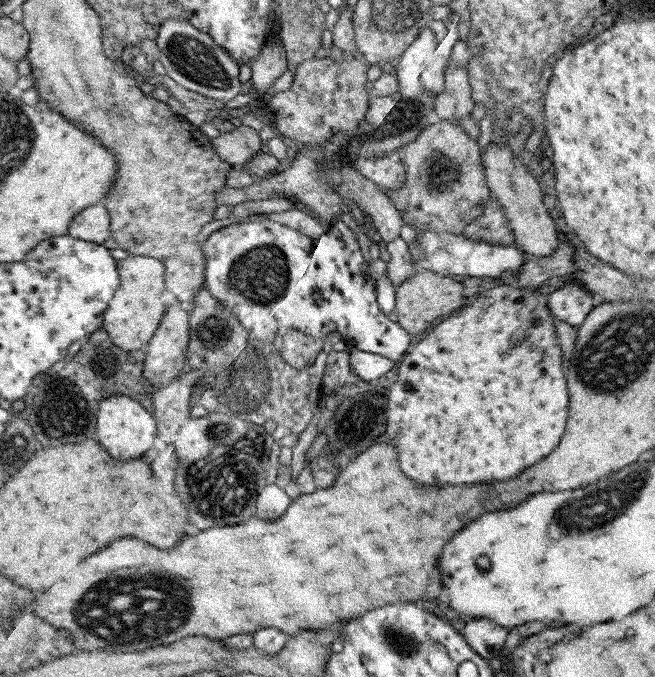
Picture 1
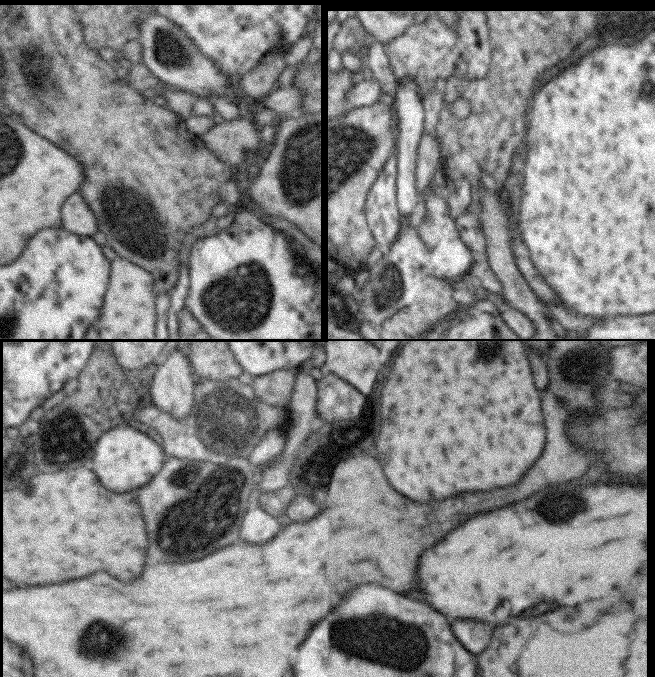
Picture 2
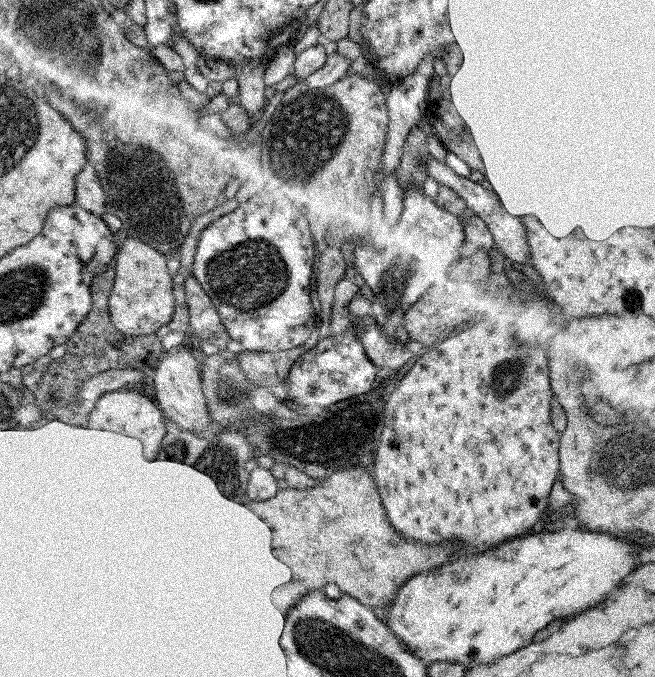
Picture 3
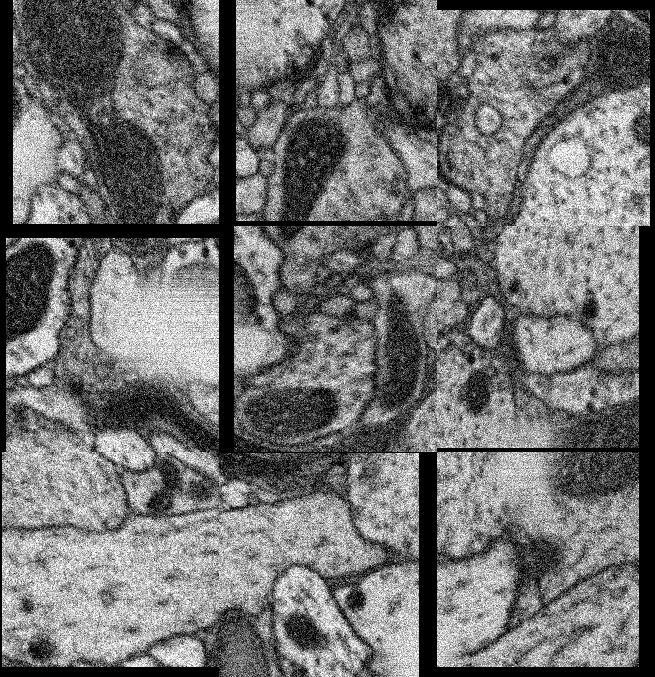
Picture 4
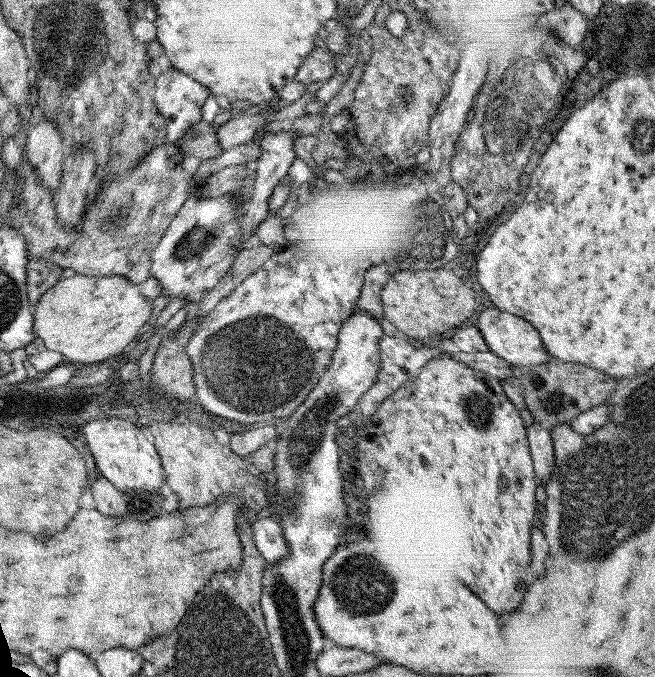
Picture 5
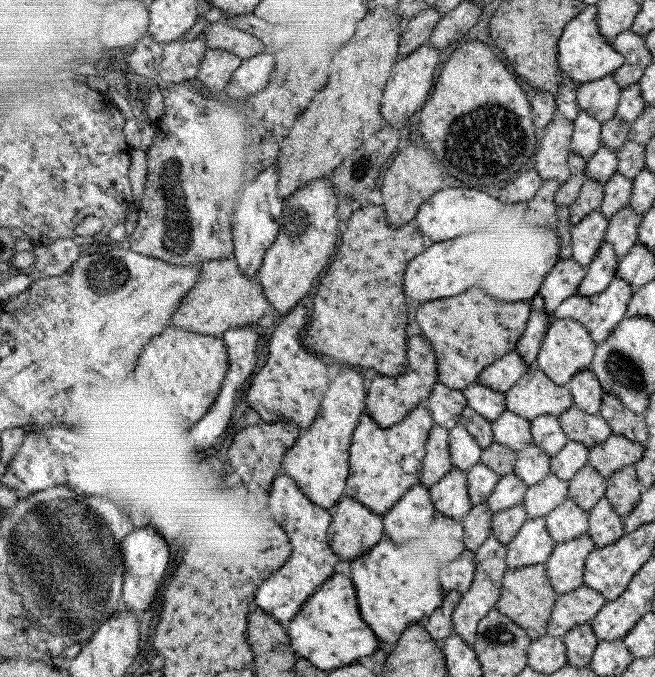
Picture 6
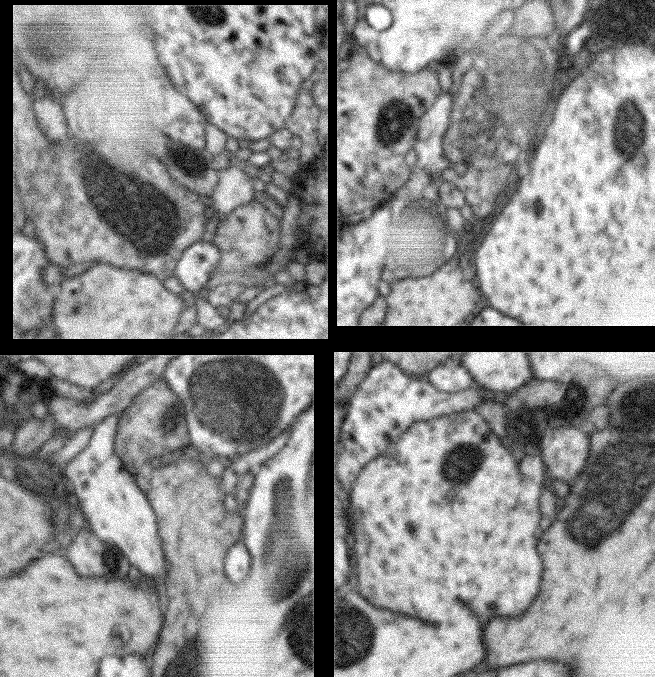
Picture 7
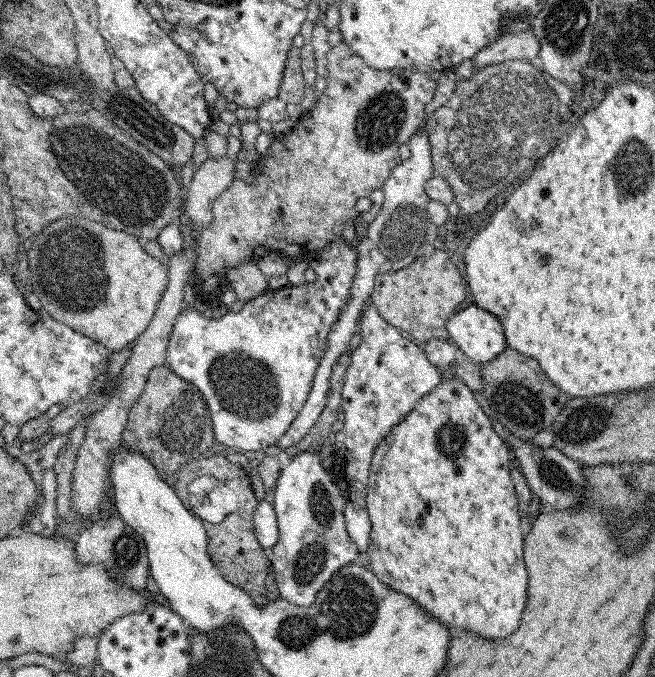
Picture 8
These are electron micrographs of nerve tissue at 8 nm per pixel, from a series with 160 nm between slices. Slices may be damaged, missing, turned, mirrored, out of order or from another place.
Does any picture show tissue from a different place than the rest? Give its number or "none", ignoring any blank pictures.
6

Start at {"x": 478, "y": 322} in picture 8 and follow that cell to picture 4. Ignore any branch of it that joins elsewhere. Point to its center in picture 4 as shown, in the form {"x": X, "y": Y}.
{"x": 552, "y": 346}

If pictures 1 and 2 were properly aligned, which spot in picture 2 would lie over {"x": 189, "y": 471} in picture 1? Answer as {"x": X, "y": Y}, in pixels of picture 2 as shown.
{"x": 172, "y": 513}

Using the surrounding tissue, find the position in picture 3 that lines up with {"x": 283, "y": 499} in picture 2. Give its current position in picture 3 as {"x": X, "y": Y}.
{"x": 289, "y": 472}

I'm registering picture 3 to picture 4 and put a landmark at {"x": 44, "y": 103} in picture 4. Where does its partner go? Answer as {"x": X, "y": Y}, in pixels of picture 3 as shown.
{"x": 47, "y": 123}

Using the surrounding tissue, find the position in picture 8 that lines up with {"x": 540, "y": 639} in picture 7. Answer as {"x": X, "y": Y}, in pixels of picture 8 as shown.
{"x": 528, "y": 641}

